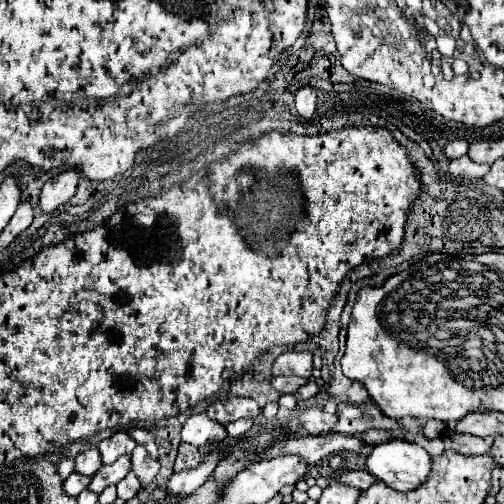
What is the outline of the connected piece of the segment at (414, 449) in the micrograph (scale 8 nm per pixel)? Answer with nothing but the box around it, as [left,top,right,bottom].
[366,438,432,492]

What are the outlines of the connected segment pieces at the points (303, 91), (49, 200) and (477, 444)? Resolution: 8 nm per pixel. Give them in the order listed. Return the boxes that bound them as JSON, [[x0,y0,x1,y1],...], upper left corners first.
[[296,86,316,118],[40,168,78,212],[444,434,494,454]]

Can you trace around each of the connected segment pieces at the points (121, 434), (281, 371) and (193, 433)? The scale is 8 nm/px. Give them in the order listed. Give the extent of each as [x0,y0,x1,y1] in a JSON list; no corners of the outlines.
[[98,430,136,464],[274,352,312,376],[182,412,228,446]]

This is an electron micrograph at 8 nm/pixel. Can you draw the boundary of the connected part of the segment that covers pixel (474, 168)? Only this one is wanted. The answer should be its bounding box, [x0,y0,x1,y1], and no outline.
[448,156,490,178]

